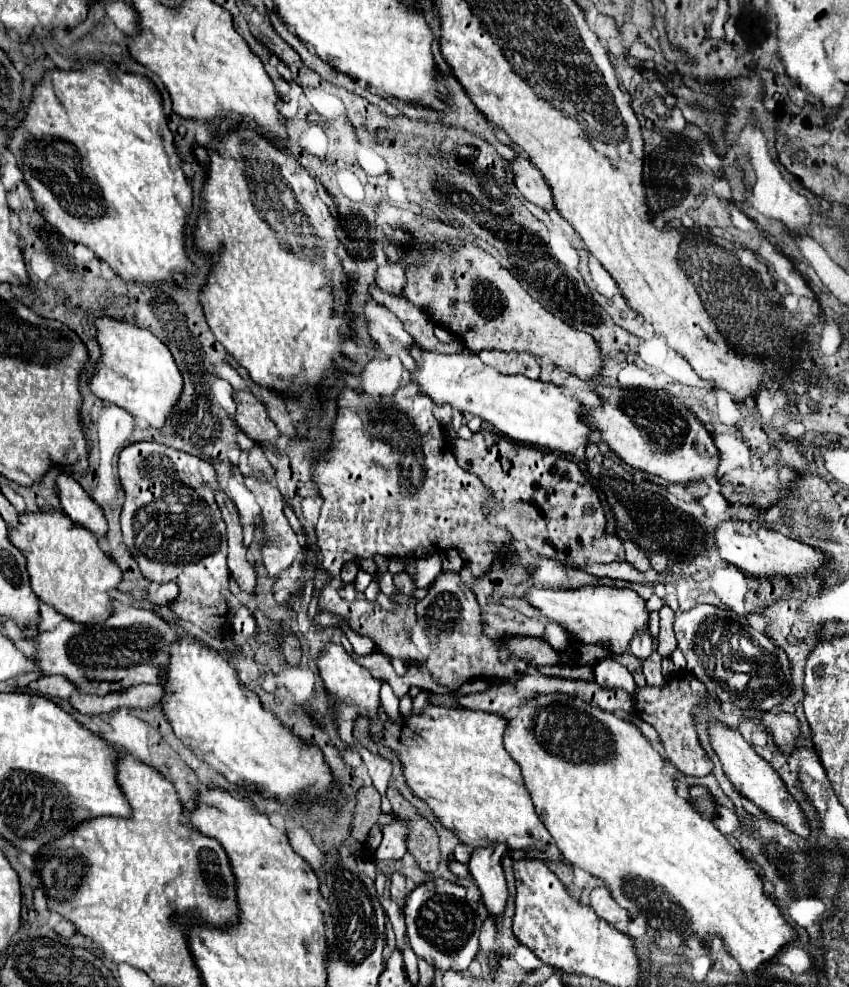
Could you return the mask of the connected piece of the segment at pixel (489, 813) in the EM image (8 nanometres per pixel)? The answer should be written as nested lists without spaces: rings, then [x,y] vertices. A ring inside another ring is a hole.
[[[426,706],[422,714],[412,714],[410,720],[400,720],[394,724],[386,722],[386,744],[394,748],[404,764],[404,776],[408,786],[416,796],[424,798],[432,812],[446,828],[450,828],[456,836],[524,836],[524,850],[534,848],[548,856],[552,862],[564,862],[562,852],[558,850],[554,838],[538,818],[532,798],[524,786],[524,778],[520,774],[520,766],[510,758],[504,750],[504,734],[508,728],[508,720],[500,714],[492,712],[474,712],[474,710],[452,710],[442,706]],[[430,788],[466,788],[464,798],[458,804],[452,796],[432,794]]]

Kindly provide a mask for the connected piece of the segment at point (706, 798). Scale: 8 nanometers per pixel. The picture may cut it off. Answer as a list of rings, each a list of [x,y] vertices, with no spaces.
[[[692,786],[692,788],[690,788],[690,800],[694,802],[694,806],[696,806],[702,814],[706,814],[706,816],[710,816],[710,818],[716,816],[716,800],[714,800],[714,796],[708,792],[706,786]]]

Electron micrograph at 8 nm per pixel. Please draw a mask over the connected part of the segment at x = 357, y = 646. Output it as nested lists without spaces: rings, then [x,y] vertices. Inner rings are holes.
[[[348,632],[348,638],[354,646],[354,650],[360,654],[360,656],[368,656],[374,652],[374,642],[370,638],[364,638],[364,636],[358,636],[356,632]]]

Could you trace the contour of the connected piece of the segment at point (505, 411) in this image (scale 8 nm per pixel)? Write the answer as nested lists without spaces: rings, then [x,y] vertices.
[[[414,346],[412,356],[418,364],[418,370],[412,374],[412,378],[420,384],[422,392],[430,394],[436,404],[450,404],[462,414],[480,416],[498,432],[514,440],[532,442],[586,462],[586,448],[590,446],[592,426],[584,420],[584,406],[580,400],[562,394],[556,384],[530,380],[522,374],[498,374],[482,364],[476,354],[436,354]]]

